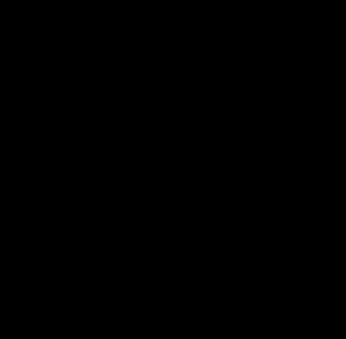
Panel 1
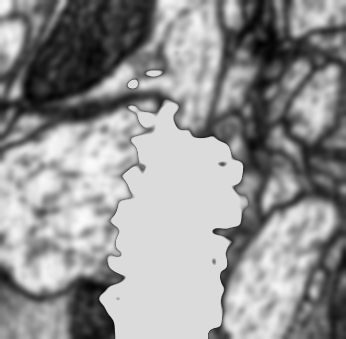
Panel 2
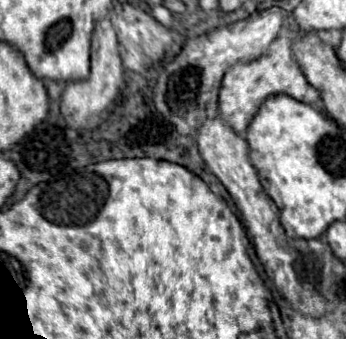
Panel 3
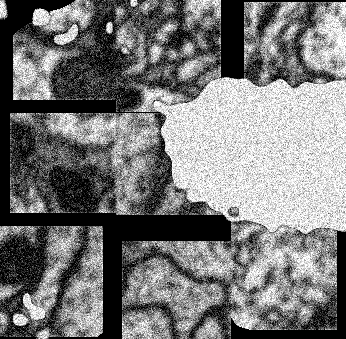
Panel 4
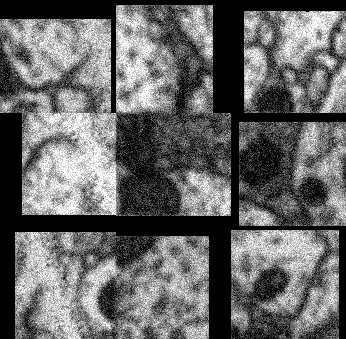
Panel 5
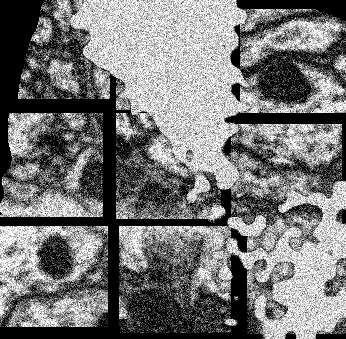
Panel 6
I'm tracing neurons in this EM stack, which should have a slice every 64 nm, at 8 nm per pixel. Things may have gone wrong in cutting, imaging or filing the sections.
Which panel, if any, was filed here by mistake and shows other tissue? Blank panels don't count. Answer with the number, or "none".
2

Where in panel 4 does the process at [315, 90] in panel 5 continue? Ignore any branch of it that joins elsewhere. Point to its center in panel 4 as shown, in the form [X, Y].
[187, 72]

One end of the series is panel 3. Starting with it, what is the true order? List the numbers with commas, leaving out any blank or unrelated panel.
3, 4, 6, 5

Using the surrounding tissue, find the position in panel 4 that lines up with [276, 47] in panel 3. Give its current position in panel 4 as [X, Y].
[204, 283]

